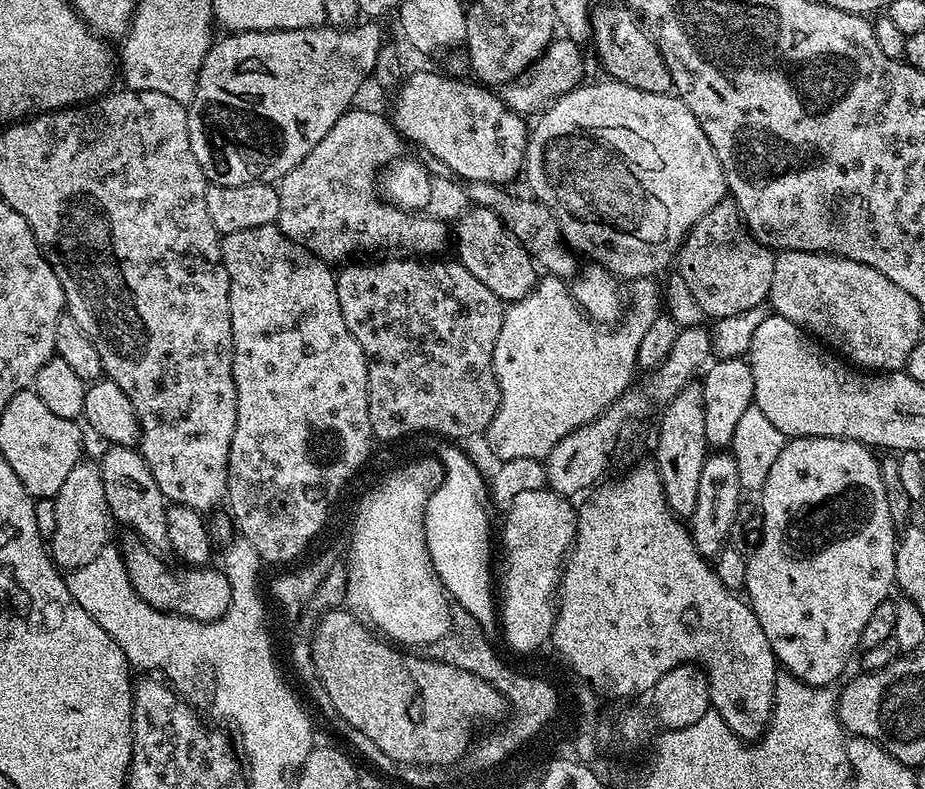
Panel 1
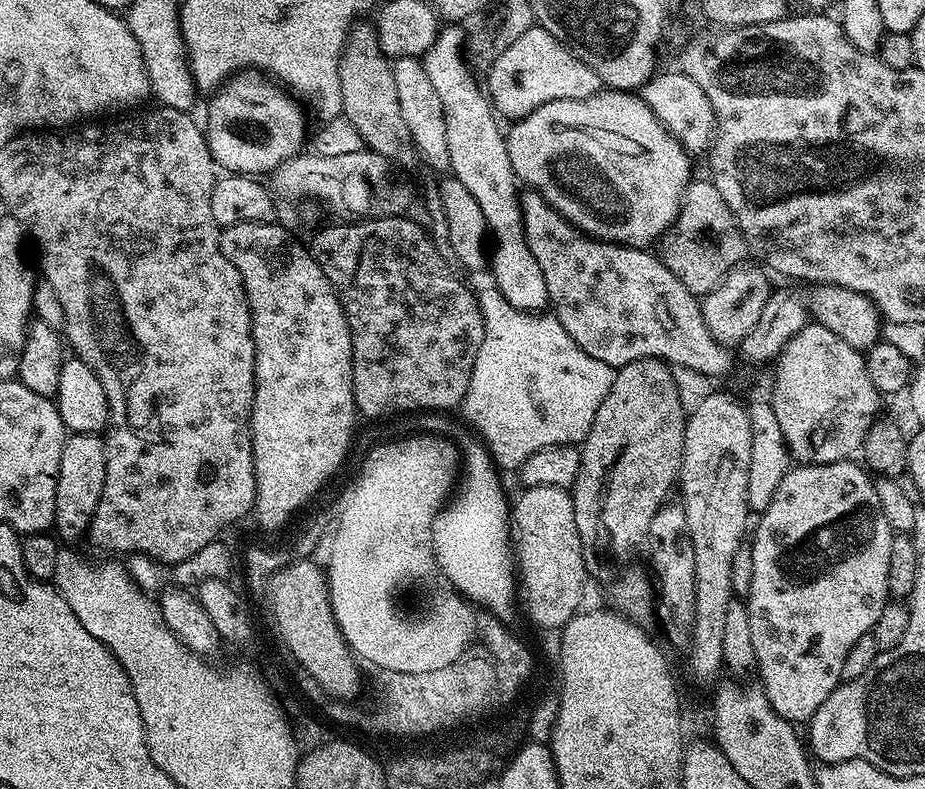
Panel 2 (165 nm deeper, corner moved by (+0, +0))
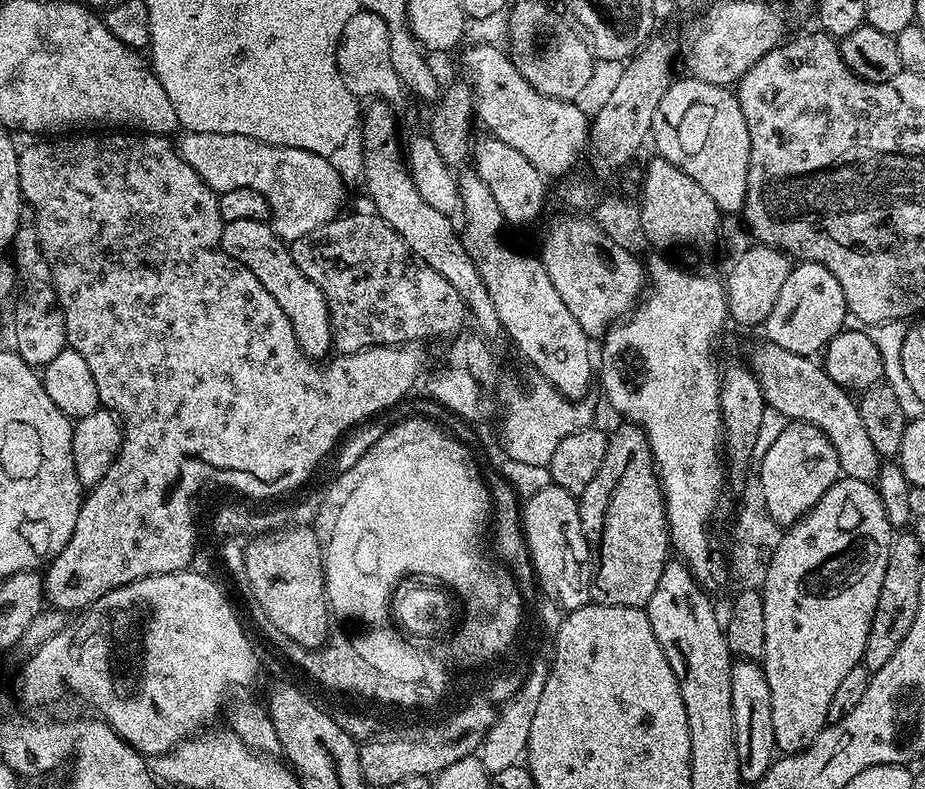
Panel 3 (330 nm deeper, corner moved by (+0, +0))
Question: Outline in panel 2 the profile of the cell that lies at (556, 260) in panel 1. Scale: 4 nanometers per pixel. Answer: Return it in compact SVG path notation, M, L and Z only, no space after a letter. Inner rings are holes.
M400 56L392 62L392 70L396 81L401 115L421 161L424 160L434 172L449 173L451 168L450 152L447 149L446 118L442 102L439 101L439 95L431 83L431 79L427 77L423 61L419 57Z

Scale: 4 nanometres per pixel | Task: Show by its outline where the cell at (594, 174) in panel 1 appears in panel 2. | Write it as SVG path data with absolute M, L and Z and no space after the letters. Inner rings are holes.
M601 90L596 95L586 97L584 100L546 102L545 105L538 106L529 116L515 121L511 127L512 129L509 127L506 132L506 150L510 154L510 162L517 181L531 191L537 192L542 198L546 198L546 202L550 206L554 206L554 210L558 210L558 214L562 214L562 218L566 218L584 235L592 236L595 240L605 240L611 244L624 244L628 248L647 249L649 246L655 245L669 225L676 220L684 192L688 189L694 176L692 164L688 161L689 153L671 133L665 131L663 124L651 112L647 102L631 91Z

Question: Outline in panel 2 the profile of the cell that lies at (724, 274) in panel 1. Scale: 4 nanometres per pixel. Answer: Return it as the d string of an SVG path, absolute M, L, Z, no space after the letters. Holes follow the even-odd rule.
M696 178L689 183L688 189L684 192L684 198L680 202L680 212L677 213L676 220L669 225L658 241L658 255L666 266L666 270L670 270L670 274L674 274L674 278L678 278L678 282L682 282L686 290L690 290L700 298L707 296L710 290L717 288L731 268L745 263L744 236L740 233L739 226L736 225L730 206L726 206L726 198L718 194L718 186L714 186L711 179Z

